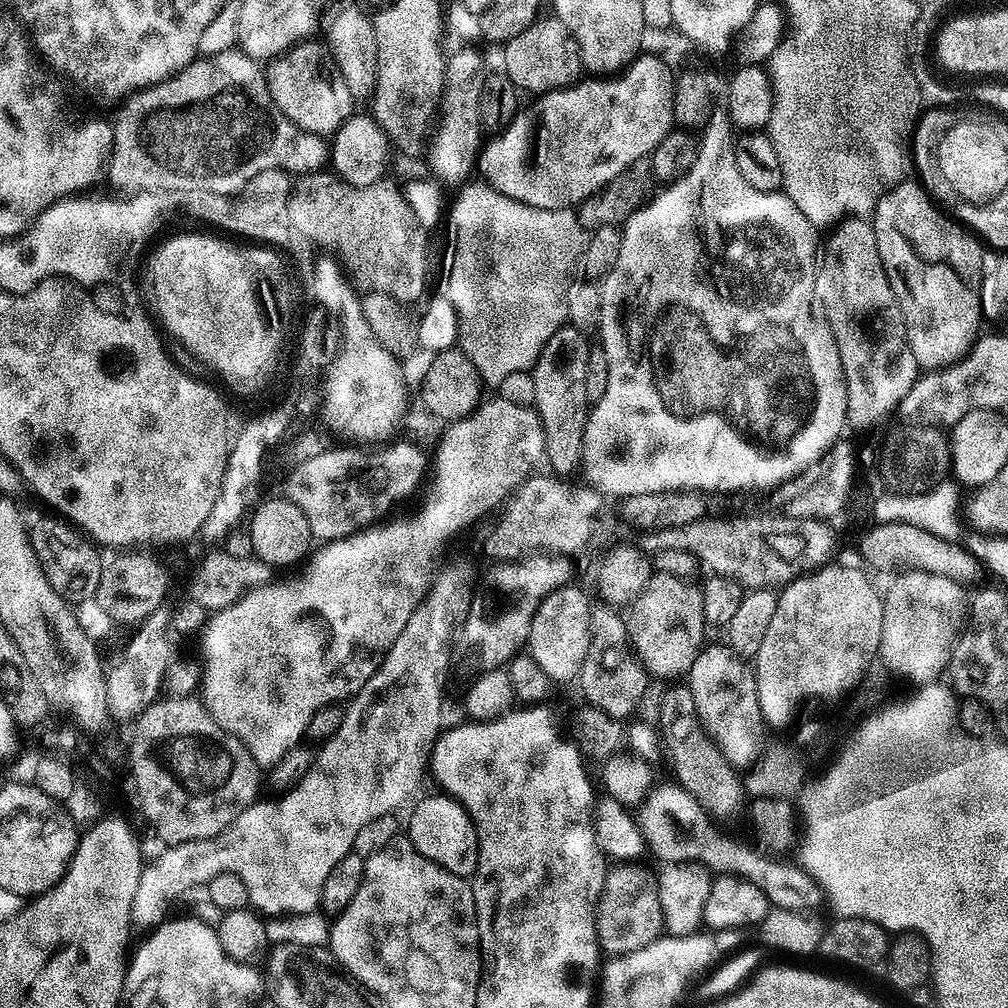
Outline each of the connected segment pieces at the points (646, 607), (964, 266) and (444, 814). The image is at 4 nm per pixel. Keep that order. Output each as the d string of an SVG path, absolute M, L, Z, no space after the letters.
M657 571L650 578L650 582L646 582L642 594L638 594L638 598L634 598L623 609L622 617L631 650L649 677L661 676L664 680L672 680L675 676L683 677L690 670L690 666L694 666L694 658L698 658L700 649L705 647L706 625L702 614L702 594L699 587L687 579Z
M906 178L876 203L876 211L870 217L874 238L878 238L878 258L882 258L890 290L894 290L894 298L902 310L910 350L920 370L947 368L956 363L967 354L981 331L980 284L986 269L985 249L975 235L943 215L947 216L928 191L915 179Z
M447 794L439 795L421 795L411 805L413 808L408 816L408 824L406 820L406 839L414 846L414 850L418 850L418 854L430 858L430 862L438 862L438 866L450 870L450 874L471 877L480 857L476 827L470 814L458 800Z

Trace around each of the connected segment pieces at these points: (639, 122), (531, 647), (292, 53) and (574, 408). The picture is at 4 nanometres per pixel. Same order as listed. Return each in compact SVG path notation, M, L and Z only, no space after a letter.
M641 54L632 61L631 65L624 69L623 73L615 78L584 78L572 85L571 88L560 88L558 92L546 92L535 97L536 100L528 109L517 114L503 132L493 135L492 140L483 145L482 151L478 156L478 172L481 172L483 179L492 187L514 198L523 204L538 206L542 210L554 210L555 208L572 208L578 206L587 196L609 184L618 174L622 174L634 162L651 157L652 152L666 138L669 132L673 131L674 121L674 90L676 89L676 80L674 79L673 69L666 66L660 57L655 54Z
M569 582L562 588L556 588L552 593L540 603L538 610L532 619L530 634L528 635L527 651L550 674L553 682L560 680L575 681L582 670L583 660L586 658L587 650L590 647L591 638L591 618L594 611L594 604L588 601L588 596L580 588L575 588L575 583Z
M301 42L275 57L267 65L268 89L282 114L302 130L316 136L331 137L354 112L354 101L346 82L342 82L338 66L323 43Z
M571 326L559 328L550 338L550 342L542 346L535 366L530 369L534 378L534 411L540 418L540 425L544 428L546 464L549 464L552 467L549 469L561 478L567 477L567 472L577 467L582 453L584 427L590 413L590 405L586 398L586 362L590 351L590 343L588 344L587 340L589 339L585 333L579 332L576 328Z

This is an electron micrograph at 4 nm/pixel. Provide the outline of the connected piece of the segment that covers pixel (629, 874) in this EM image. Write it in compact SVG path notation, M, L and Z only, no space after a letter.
M616 862L604 873L600 900L596 903L596 933L601 949L612 956L625 956L627 952L642 950L650 942L659 940L664 932L662 906L658 902L657 877L652 876L640 862Z

